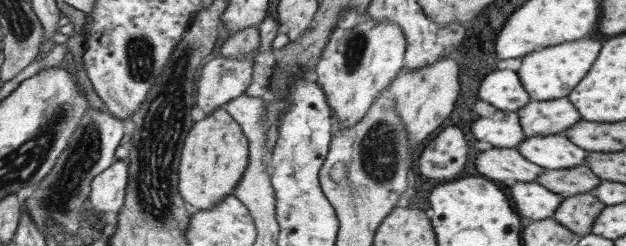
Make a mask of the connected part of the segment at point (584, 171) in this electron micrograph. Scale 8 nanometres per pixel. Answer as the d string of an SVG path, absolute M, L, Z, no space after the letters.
M577 165L573 169L543 169L537 177L537 183L561 197L569 197L591 191L599 179L587 167Z

